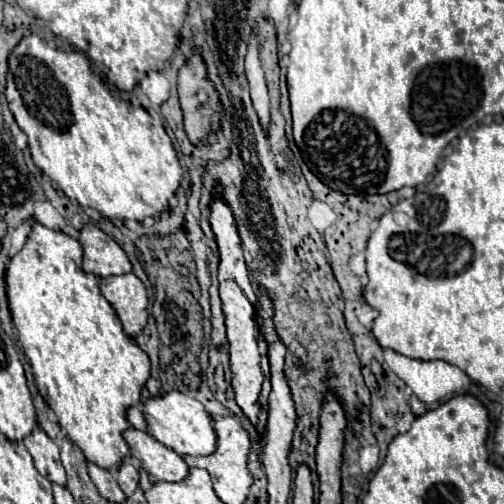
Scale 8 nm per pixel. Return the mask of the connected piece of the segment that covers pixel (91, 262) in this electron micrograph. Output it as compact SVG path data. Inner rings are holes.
M86 223L80 229L80 243L84 247L82 269L86 273L96 277L110 277L132 271L132 265L120 245L94 223Z

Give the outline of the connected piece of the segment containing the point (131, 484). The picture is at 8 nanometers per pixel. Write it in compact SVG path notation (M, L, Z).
M122 463L118 473L116 473L116 481L118 481L120 489L126 493L126 497L130 497L136 491L138 481L140 481L138 469L134 469L130 463Z

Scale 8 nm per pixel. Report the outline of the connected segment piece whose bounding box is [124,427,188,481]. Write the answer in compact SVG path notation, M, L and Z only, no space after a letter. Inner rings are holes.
M130 427L130 429L124 431L124 439L126 439L126 443L130 445L132 455L142 461L142 467L144 467L154 479L158 479L158 481L182 481L182 479L188 475L188 465L186 465L186 461L184 461L176 451L172 451L172 449L168 449L166 445L158 443L150 433L138 431L138 429L132 429L132 427Z

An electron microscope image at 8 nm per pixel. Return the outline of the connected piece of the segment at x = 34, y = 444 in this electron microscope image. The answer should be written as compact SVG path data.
M34 427L34 431L22 441L22 445L32 455L34 467L38 469L38 473L42 477L46 477L48 481L52 481L56 485L66 487L66 471L64 471L64 467L60 463L58 447L40 427Z

